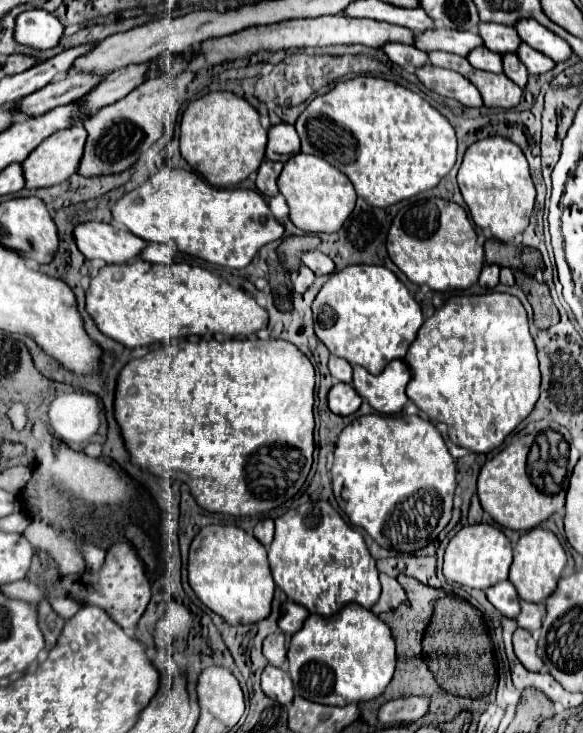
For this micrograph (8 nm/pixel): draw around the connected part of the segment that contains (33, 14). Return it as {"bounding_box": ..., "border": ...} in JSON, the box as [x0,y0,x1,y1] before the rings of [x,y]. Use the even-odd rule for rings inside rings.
{"bounding_box":[15,10,63,50],"border":[[[27,10],[17,16],[15,24],[15,40],[39,50],[47,50],[59,44],[63,34],[61,22],[47,10]]]}

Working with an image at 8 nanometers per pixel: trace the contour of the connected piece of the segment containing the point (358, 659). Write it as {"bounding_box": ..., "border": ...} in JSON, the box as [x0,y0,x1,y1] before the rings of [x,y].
{"bounding_box":[287,604,395,706],"border":[[[347,604],[333,616],[311,614],[303,628],[291,636],[287,660],[297,696],[317,704],[347,706],[383,694],[395,670],[395,644],[389,626],[371,610]]]}

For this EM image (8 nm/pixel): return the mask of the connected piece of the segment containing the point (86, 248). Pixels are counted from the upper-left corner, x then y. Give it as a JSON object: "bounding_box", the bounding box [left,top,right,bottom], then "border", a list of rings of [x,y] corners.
{"bounding_box":[73,222,145,264],"border":[[[83,222],[75,226],[73,234],[77,248],[85,258],[101,258],[107,264],[131,262],[145,248],[141,238],[103,222]]]}

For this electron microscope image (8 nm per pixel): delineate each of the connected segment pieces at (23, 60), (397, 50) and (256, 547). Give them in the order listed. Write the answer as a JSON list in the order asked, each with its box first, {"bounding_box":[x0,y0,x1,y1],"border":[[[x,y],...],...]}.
[{"bounding_box":[3,54,37,74],"border":[[[13,54],[7,58],[7,62],[3,64],[3,70],[7,74],[21,74],[29,68],[33,68],[37,64],[37,60],[33,56],[27,56],[27,54]]]},{"bounding_box":[381,42,427,68],"border":[[[389,42],[389,44],[383,44],[381,50],[397,66],[407,66],[409,64],[411,68],[419,68],[419,66],[423,66],[427,62],[427,54],[425,52],[417,52],[417,48],[413,48],[409,44]]]},{"bounding_box":[187,524,275,624],"border":[[[215,524],[201,528],[189,548],[187,572],[189,572],[189,584],[197,594],[197,598],[229,624],[253,624],[269,616],[275,582],[271,578],[267,550],[263,548],[263,544],[255,540],[255,536],[249,536],[245,530],[237,526],[215,526]]]}]

